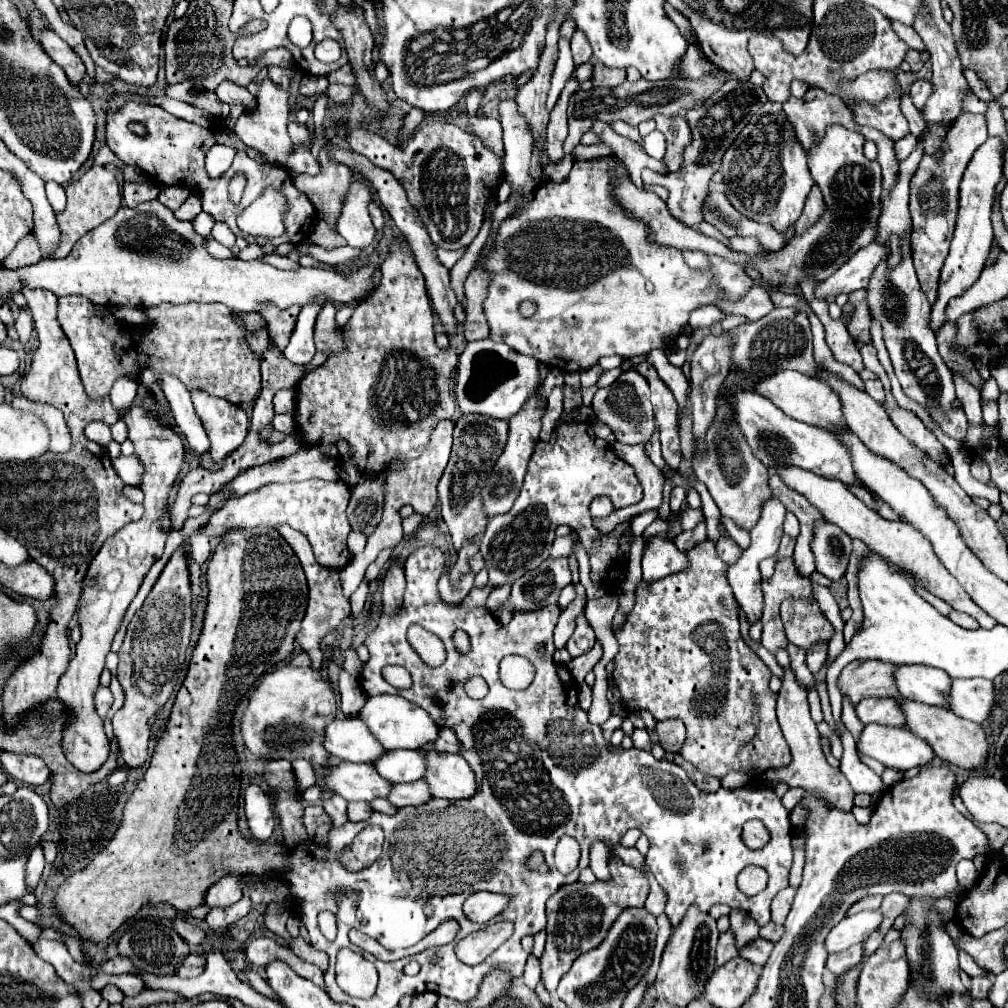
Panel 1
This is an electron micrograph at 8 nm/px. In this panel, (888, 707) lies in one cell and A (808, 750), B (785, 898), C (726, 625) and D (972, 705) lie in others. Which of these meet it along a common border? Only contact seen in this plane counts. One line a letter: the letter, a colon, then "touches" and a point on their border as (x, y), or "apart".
A: apart
B: apart
C: apart
D: apart

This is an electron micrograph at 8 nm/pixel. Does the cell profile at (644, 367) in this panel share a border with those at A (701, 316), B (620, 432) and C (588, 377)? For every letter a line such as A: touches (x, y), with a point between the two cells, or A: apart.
A: apart
B: touches (649, 395)
C: apart

